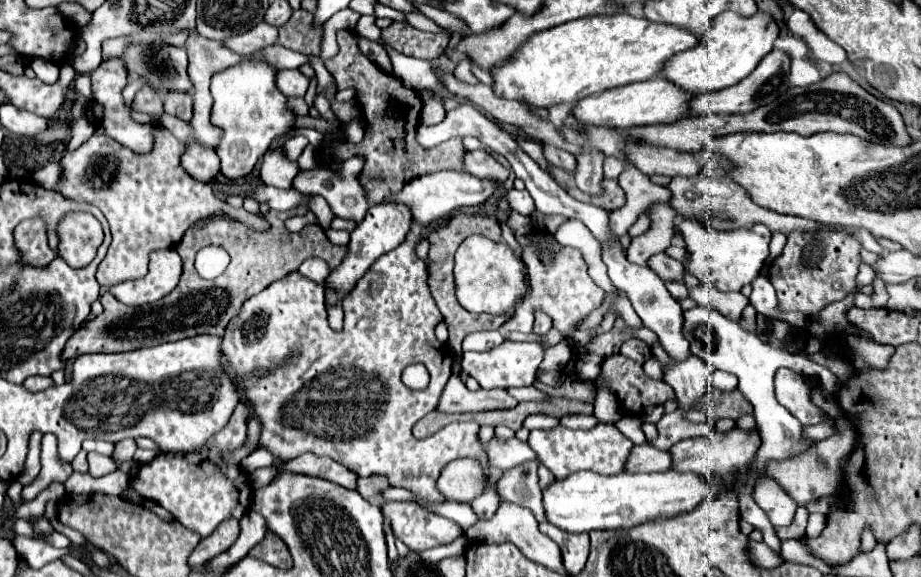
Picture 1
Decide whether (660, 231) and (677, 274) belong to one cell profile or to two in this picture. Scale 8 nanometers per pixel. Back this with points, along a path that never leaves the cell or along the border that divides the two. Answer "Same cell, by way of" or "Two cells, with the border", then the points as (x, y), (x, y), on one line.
Two cells, with the border (648, 266), (648, 260), (652, 258), (653, 255), (665, 252)

